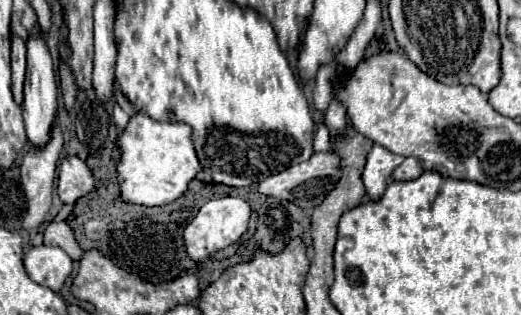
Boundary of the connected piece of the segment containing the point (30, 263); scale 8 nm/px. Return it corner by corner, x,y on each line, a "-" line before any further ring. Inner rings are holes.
37,246
25,254
25,270
37,284
59,292
71,274
71,258
59,246

